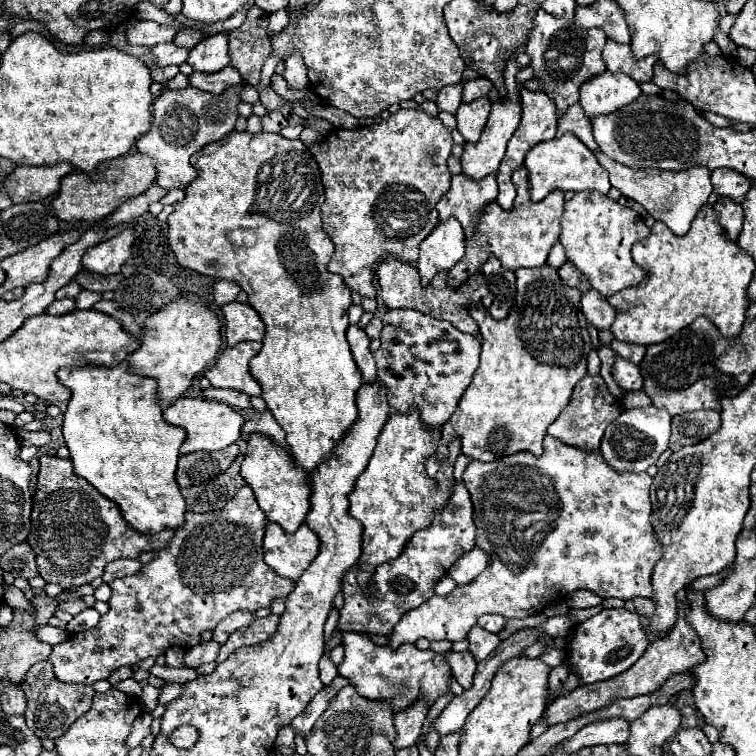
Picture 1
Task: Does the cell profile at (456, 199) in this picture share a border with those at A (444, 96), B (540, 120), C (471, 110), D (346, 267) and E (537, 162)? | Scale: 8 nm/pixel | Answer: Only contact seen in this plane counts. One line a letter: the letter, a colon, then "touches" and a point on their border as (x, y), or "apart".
A: apart
B: touches (497, 186)
C: apart
D: touches (440, 199)
E: apart

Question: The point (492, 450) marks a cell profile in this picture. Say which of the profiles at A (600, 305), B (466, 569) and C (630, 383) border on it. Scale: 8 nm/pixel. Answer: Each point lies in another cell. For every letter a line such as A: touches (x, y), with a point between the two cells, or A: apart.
A: touches (582, 310)
B: apart
C: apart

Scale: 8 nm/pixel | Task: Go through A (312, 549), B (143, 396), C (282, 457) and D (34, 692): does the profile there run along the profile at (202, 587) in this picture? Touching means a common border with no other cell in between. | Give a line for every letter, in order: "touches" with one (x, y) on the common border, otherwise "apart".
A: touches (266, 563)
B: touches (183, 523)
C: touches (257, 501)
D: touches (61, 679)

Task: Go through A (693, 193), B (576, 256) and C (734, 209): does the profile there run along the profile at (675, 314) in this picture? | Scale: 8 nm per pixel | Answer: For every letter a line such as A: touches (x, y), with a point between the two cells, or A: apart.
A: touches (687, 231)
B: touches (637, 264)
C: touches (721, 227)

